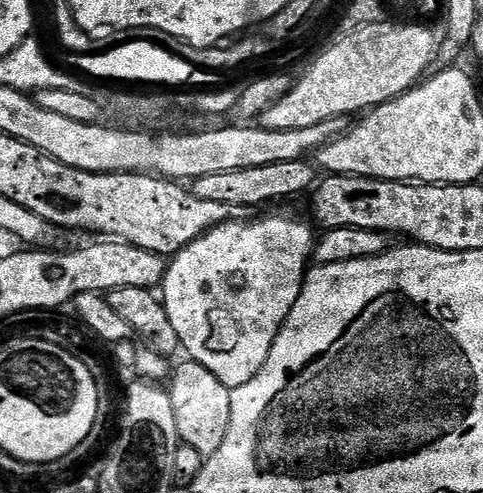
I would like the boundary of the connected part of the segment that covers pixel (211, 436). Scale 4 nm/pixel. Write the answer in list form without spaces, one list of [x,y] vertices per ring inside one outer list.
[[[189,359],[175,364],[168,378],[178,440],[200,451],[203,459],[216,455],[216,451],[220,451],[220,443],[224,443],[224,435],[228,435],[228,423],[232,419],[230,390],[227,385],[220,383],[220,379],[216,379],[216,375],[212,375],[212,371],[208,371],[208,367]]]

